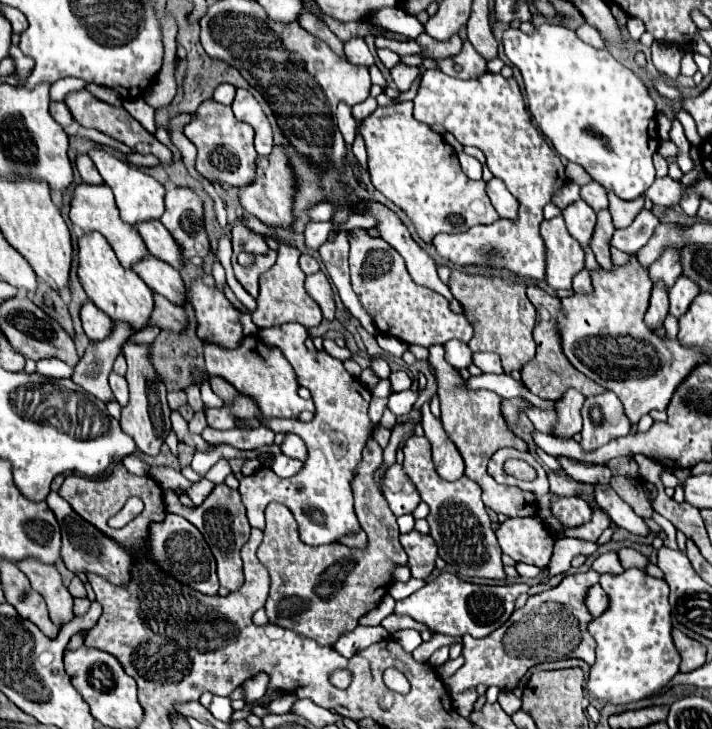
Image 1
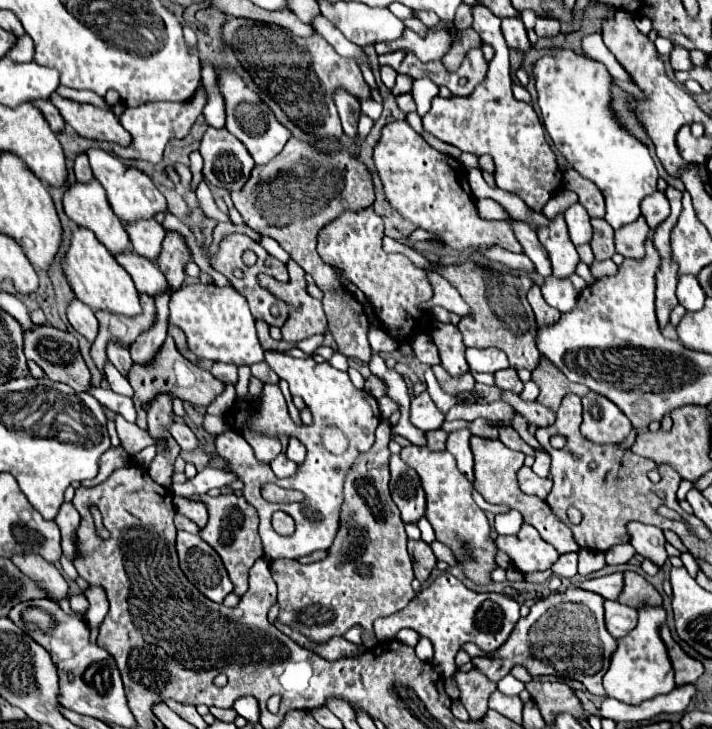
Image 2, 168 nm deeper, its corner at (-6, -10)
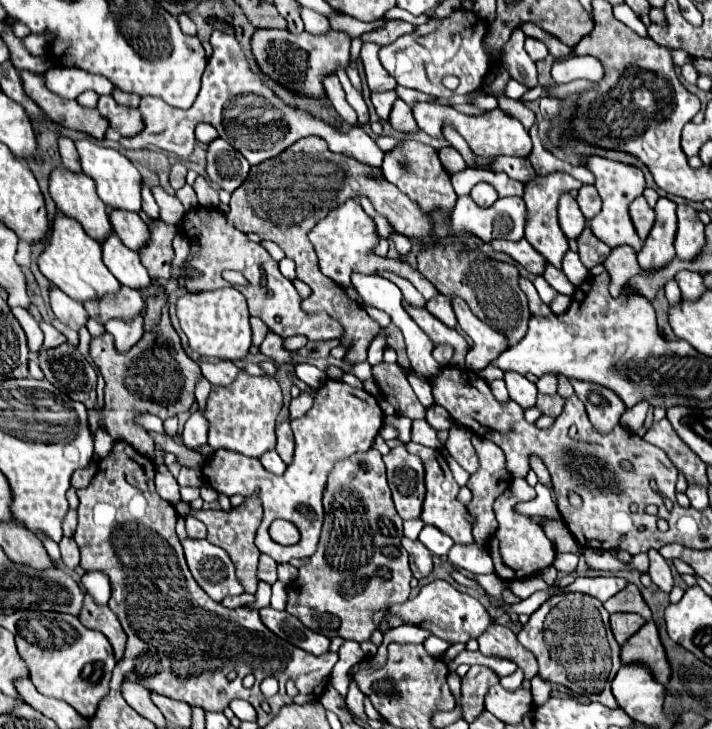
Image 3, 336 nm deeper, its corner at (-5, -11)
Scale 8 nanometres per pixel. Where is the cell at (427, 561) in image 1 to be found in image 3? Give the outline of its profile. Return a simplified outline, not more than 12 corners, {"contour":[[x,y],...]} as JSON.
{"contour":[[402,537],[416,579],[432,571],[432,555],[420,541]]}

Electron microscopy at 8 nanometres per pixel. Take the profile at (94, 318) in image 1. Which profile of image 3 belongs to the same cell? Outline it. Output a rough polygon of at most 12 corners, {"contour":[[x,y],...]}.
{"contour":[[50,287],[50,307],[62,323],[88,321],[84,305]]}

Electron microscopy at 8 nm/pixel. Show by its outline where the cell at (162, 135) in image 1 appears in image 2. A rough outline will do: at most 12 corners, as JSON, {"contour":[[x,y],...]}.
{"contour":[[201,180],[195,193],[207,217],[231,222],[217,207],[211,191]]}

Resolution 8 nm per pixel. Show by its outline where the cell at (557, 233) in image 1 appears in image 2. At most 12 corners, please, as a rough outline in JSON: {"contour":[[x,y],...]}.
{"contour":[[563,216],[537,228],[555,278],[569,278],[579,254]]}

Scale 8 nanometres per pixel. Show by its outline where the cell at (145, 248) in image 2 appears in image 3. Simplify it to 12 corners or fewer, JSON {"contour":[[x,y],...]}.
{"contour":[[110,211],[114,235],[128,249],[142,249],[146,223],[130,211]]}

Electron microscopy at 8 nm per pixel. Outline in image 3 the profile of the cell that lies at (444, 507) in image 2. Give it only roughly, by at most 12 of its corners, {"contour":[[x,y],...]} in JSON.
{"contour":[[408,443],[426,467],[426,499],[420,519],[474,543],[470,515],[456,499],[444,455]]}

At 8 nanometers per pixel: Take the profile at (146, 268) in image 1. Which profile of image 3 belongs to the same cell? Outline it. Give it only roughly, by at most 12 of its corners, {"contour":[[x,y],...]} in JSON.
{"contour":[[116,235],[102,241],[102,259],[126,287],[152,283],[140,255]]}

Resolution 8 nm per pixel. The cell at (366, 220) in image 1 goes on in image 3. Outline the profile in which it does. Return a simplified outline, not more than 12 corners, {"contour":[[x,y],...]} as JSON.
{"contour":[[458,197],[454,233],[470,231],[484,243],[524,237],[522,197],[478,207]]}

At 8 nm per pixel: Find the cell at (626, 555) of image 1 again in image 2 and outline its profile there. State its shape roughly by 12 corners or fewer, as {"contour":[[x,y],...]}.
{"contour":[[627,570],[619,602],[661,604],[661,594],[641,574]]}

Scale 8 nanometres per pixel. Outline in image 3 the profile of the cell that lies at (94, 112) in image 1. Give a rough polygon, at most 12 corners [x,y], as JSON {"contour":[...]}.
{"contour":[[20,71],[26,95],[54,121],[104,139],[98,109],[54,95],[46,79]]}

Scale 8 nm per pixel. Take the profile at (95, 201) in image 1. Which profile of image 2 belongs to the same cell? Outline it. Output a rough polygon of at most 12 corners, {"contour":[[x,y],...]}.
{"contour":[[99,182],[75,184],[65,214],[111,254],[133,252]]}

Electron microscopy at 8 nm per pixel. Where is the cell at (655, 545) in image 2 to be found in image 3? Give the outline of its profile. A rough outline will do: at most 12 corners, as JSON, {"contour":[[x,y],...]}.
{"contour":[[658,551],[650,555],[648,575],[664,593],[674,579],[666,559]]}

